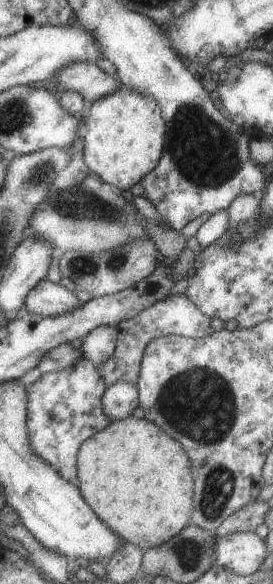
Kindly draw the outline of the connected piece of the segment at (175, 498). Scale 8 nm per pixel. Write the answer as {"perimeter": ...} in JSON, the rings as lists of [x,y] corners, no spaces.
{"perimeter":[[[133,416],[112,420],[108,425],[85,439],[77,451],[78,491],[94,515],[120,539],[142,550],[153,548],[190,524],[193,501],[193,477],[184,449],[164,435],[151,421]]]}

